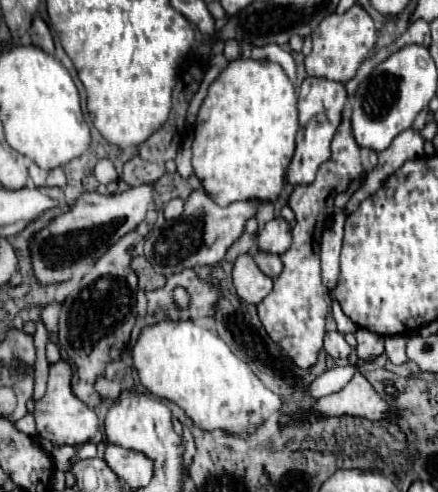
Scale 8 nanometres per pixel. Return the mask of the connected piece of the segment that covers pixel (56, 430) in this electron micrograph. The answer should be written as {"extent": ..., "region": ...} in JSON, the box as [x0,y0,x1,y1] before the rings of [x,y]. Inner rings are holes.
{"extent":[34,361,98,447],"region":[[[68,361],[52,363],[50,365],[50,377],[48,377],[46,395],[36,403],[36,411],[34,411],[38,435],[42,439],[48,439],[54,447],[60,447],[60,445],[78,447],[78,445],[90,441],[98,431],[96,413],[72,393],[70,379],[72,379],[72,365]]]}

